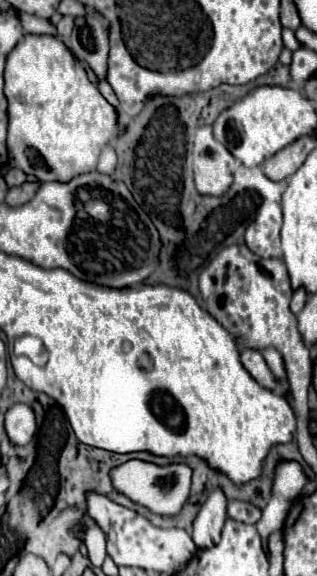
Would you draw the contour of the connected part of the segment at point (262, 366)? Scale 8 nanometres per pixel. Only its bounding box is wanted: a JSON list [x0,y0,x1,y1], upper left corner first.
[241,349,277,389]

